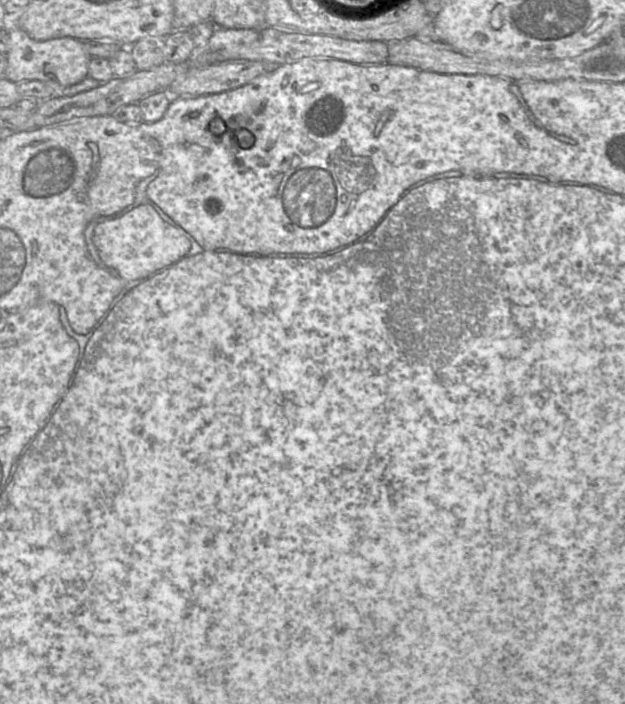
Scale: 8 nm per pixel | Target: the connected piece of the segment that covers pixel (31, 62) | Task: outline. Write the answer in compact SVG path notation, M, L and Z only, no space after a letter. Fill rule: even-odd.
M16 19L13 20L12 26L4 28L3 32L6 34L4 55L7 59L4 77L11 82L39 80L71 86L88 76L91 57L87 52L86 42L71 37L37 41L16 24Z

